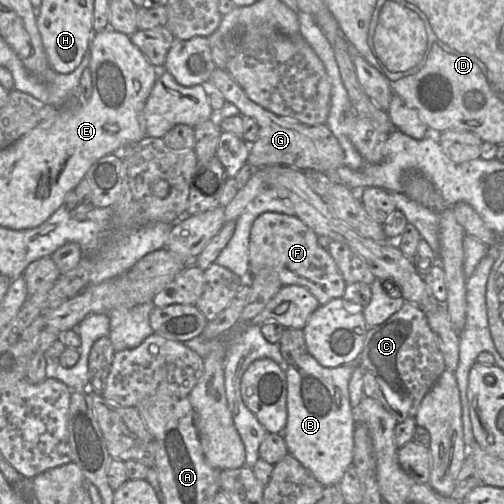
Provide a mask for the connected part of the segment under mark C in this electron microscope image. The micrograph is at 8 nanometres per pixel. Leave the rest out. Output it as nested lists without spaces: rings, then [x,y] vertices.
[[[404,302],[403,306],[383,323],[369,327],[358,359],[358,366],[362,373],[364,395],[380,402],[398,422],[415,416],[423,397],[446,369],[425,312],[410,302]]]

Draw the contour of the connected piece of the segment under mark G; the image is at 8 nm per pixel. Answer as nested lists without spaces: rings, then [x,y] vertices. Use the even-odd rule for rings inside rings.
[[[216,67],[212,72],[208,88],[218,92],[225,101],[234,104],[245,118],[254,119],[258,126],[258,137],[250,145],[248,163],[253,169],[260,169],[269,165],[286,165],[304,170],[316,170],[325,173],[343,165],[344,152],[337,138],[326,124],[306,125],[291,117],[282,117],[253,102],[225,70]]]

